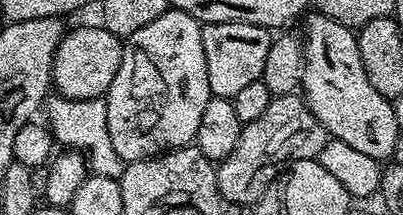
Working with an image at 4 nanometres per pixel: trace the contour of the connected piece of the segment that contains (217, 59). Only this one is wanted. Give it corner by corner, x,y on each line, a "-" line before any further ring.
207,22
202,27
202,39
204,64
208,64
208,88
213,97
233,100
236,92
261,79
272,41
267,27
243,22

